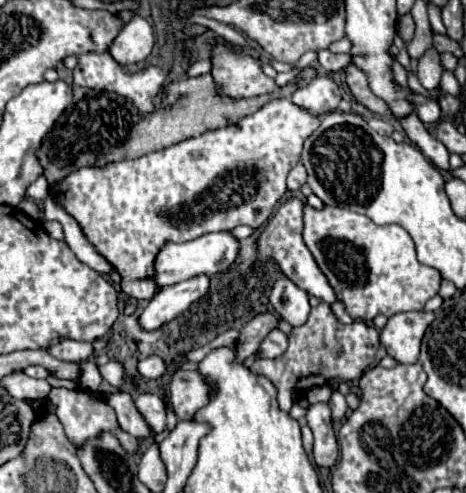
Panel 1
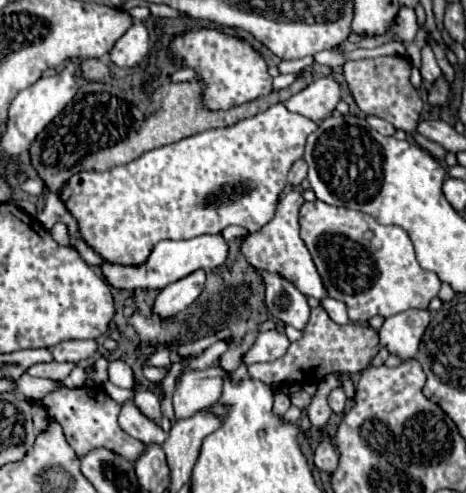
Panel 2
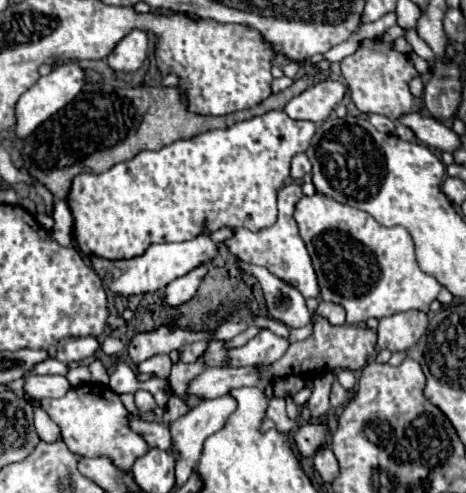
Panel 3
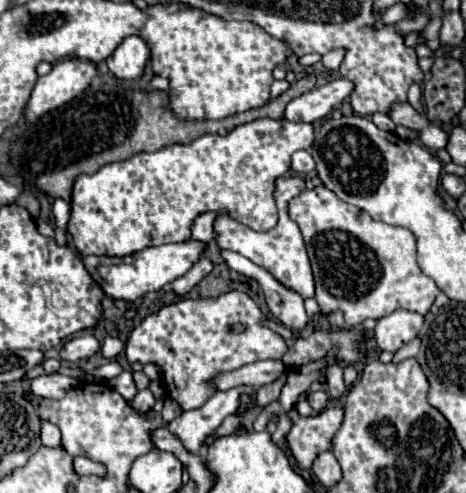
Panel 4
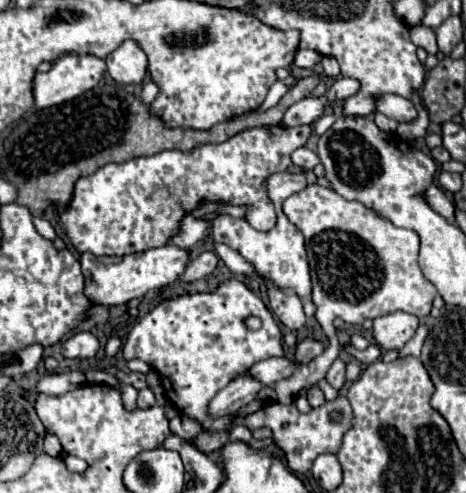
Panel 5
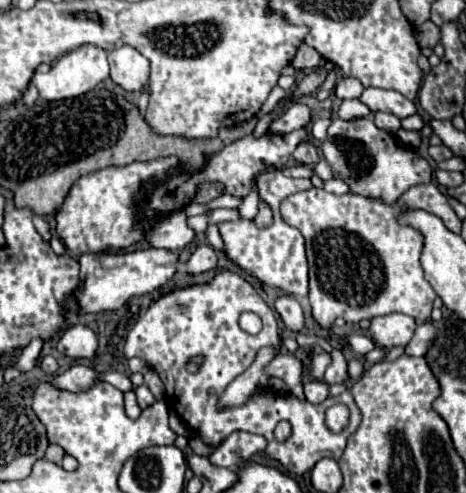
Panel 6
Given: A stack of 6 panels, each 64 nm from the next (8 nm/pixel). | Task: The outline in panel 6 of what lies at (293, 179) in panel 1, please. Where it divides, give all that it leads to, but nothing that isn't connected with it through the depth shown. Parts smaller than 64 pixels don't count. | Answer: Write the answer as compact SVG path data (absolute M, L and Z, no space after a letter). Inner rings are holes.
M308 142L300 144L300 146L294 150L292 156L294 156L294 160L296 160L298 164L306 164L306 166L314 166L314 164L320 160L316 148L314 148L312 144L308 144Z

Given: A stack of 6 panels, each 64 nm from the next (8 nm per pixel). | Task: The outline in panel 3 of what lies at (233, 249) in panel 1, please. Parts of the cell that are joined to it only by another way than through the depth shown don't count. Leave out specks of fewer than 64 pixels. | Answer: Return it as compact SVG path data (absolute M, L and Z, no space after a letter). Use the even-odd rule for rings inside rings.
M202 234L202 236L196 236L196 238L186 240L186 242L152 244L144 252L144 256L138 256L132 260L106 260L106 258L98 258L98 256L94 256L90 260L92 260L92 266L100 278L112 278L112 280L104 280L112 292L122 294L122 296L134 296L134 294L146 294L146 292L162 290L172 280L188 274L196 266L212 262L216 256L218 256L218 244L210 236Z

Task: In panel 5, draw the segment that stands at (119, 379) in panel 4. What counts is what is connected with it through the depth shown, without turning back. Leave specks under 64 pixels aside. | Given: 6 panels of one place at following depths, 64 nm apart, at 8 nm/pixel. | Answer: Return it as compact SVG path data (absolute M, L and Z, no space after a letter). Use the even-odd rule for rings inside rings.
M120 382L120 386L118 386L118 390L120 390L120 394L122 394L124 406L126 406L128 410L136 410L136 396L138 396L138 390L134 390L134 388L124 388L122 382Z

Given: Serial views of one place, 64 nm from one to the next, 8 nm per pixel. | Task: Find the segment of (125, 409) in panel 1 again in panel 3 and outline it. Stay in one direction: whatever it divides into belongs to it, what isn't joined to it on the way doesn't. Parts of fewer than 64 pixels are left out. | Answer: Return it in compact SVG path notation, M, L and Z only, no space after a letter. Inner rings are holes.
M128 414L128 426L136 434L140 434L150 448L170 450L172 438L170 438L170 430L168 430L166 424L162 424L162 422L148 422L148 420L142 420L136 414Z

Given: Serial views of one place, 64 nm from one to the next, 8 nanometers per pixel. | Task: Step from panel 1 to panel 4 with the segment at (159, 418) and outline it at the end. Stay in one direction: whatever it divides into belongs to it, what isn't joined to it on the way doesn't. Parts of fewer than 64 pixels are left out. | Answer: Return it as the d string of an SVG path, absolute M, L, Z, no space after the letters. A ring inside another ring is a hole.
M140 390L140 392L134 396L134 408L142 410L142 412L152 410L154 404L156 404L156 400L154 400L154 396L152 396L150 390Z

